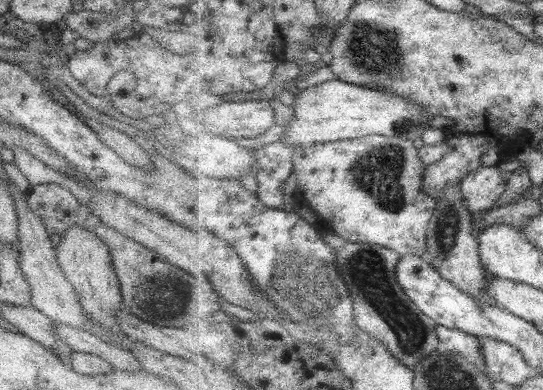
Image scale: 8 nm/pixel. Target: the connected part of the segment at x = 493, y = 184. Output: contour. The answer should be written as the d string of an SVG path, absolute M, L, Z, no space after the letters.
M498 164L482 166L468 174L461 183L465 204L473 211L490 209L507 190L507 181Z

